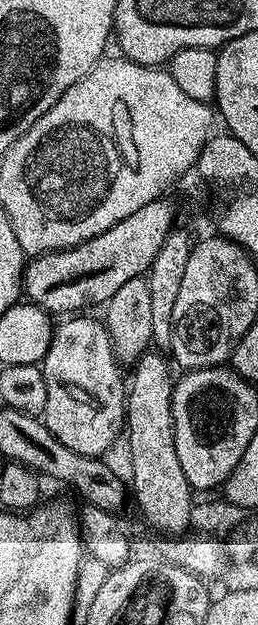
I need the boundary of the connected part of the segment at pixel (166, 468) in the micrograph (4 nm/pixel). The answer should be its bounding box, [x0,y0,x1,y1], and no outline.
[124,352,194,536]

